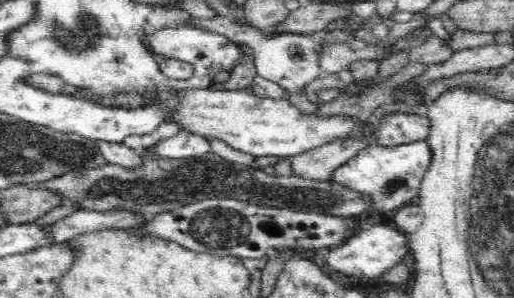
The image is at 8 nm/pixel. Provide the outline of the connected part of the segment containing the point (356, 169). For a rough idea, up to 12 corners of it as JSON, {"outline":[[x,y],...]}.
{"outline":[[426,140],[367,146],[333,181],[389,216],[412,204],[432,162]]}

